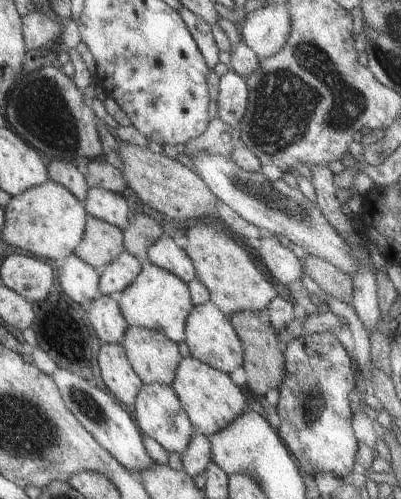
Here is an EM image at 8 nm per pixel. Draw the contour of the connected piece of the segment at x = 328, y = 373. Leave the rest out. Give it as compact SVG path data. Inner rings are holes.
M312 333L299 336L287 344L285 352L285 375L278 385L279 401L277 413L280 424L277 433L283 443L290 448L290 452L296 456L300 468L304 472L315 476L317 473L332 472L338 476L338 480L348 480L354 469L358 468L359 444L353 432L354 412L350 407L350 392L357 389L356 372L352 366L352 360L336 333Z

